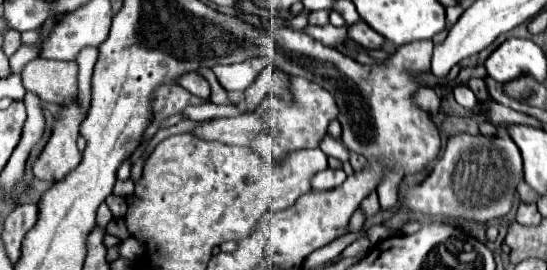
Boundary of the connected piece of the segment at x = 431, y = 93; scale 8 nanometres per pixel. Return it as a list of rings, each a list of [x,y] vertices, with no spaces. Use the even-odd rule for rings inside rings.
[[[429,87],[419,88],[419,92],[417,92],[417,96],[415,96],[415,102],[419,104],[421,109],[430,114],[437,112],[441,105],[441,100],[435,91]]]

